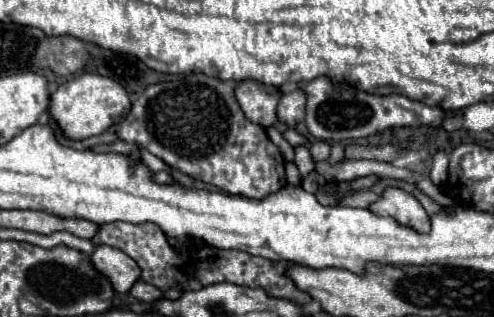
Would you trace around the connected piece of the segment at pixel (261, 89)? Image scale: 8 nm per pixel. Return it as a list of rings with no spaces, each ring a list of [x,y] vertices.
[[[243,80],[235,86],[235,98],[247,120],[263,128],[273,126],[275,108],[283,96],[281,88],[267,86],[257,80]]]

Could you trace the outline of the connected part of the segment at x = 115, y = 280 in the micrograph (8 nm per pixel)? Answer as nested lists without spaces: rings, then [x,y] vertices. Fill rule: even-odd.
[[[97,246],[91,254],[91,264],[97,272],[107,276],[115,292],[121,294],[125,294],[131,288],[131,284],[135,284],[139,278],[139,266],[125,252],[113,246]]]

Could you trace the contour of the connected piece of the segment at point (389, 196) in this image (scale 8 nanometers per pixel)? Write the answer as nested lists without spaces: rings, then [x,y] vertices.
[[[395,186],[385,188],[379,200],[369,206],[369,212],[373,212],[375,216],[391,216],[397,222],[411,226],[419,232],[429,230],[429,214],[421,206],[421,202],[413,194]]]

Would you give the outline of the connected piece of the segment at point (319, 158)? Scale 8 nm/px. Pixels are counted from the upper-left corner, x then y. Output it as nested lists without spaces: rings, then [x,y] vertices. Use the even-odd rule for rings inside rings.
[[[315,142],[315,144],[311,144],[309,152],[311,152],[311,158],[315,164],[323,162],[329,158],[329,144],[327,142]]]

